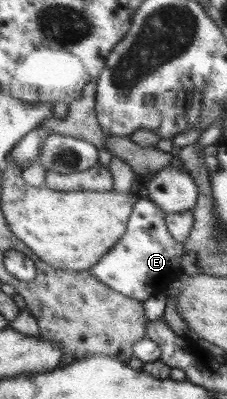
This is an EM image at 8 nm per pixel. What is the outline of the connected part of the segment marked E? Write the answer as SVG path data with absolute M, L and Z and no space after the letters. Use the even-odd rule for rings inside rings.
M142 194L138 203L132 209L132 215L128 218L124 235L89 270L90 274L110 289L115 289L117 292L123 293L132 299L140 300L141 302L146 301L146 299L153 295L164 293L182 274L181 261L184 251L183 242L176 241L170 235L165 224L165 215L165 212L159 206L156 206Z

